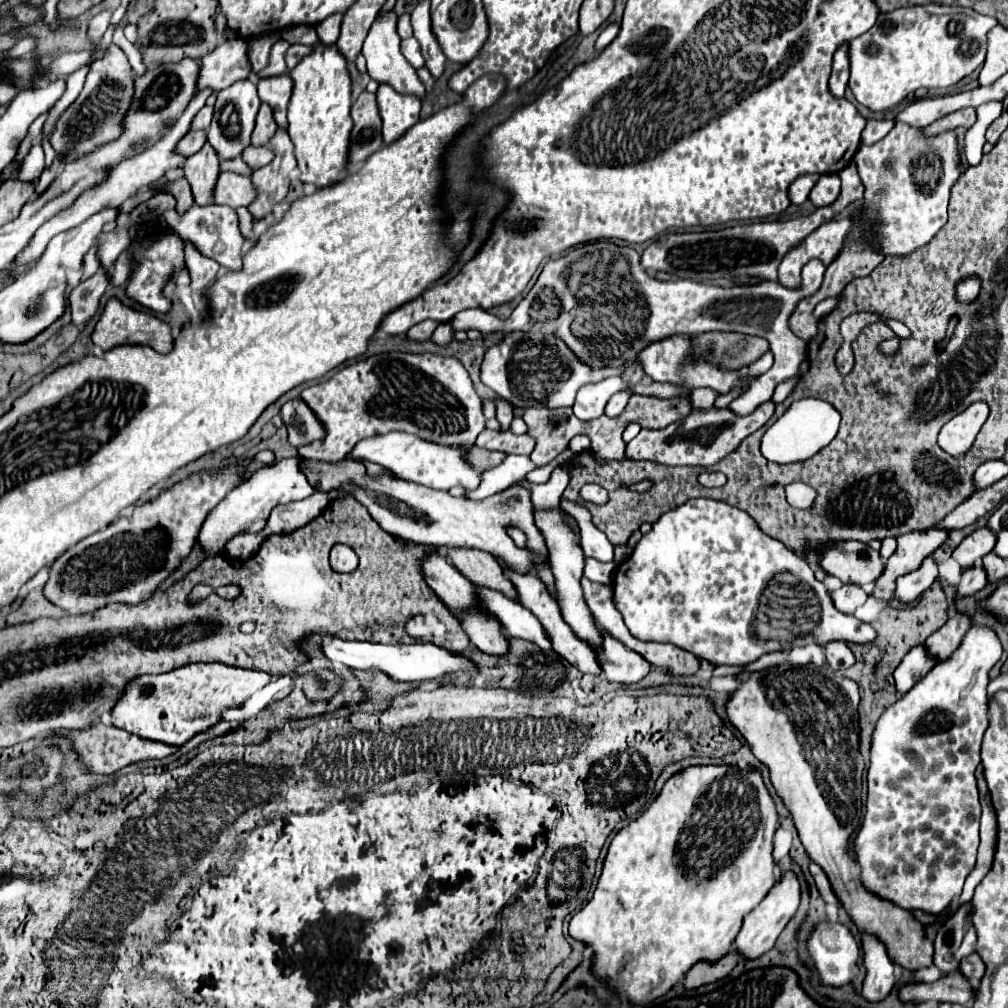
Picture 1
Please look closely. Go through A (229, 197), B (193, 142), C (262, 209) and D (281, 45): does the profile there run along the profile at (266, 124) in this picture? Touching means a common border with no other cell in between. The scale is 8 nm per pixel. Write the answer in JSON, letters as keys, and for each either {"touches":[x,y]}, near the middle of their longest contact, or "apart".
{"A":"apart","B":"apart","C":{"touches":[272,136]},"D":"apart"}

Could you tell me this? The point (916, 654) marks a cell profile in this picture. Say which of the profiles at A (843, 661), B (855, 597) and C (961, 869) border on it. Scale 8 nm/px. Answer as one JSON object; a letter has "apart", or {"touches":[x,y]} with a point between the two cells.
{"A":"apart","B":"apart","C":{"touches":[918,681]}}

